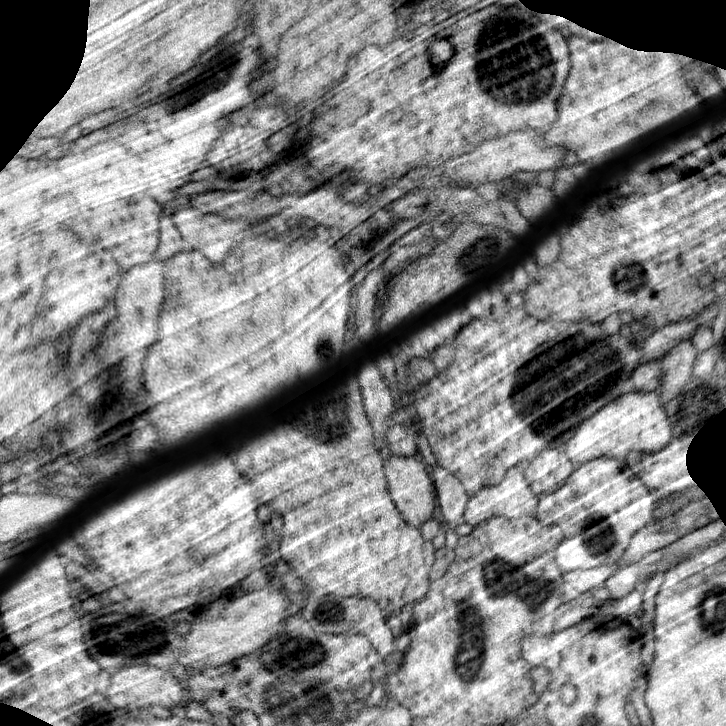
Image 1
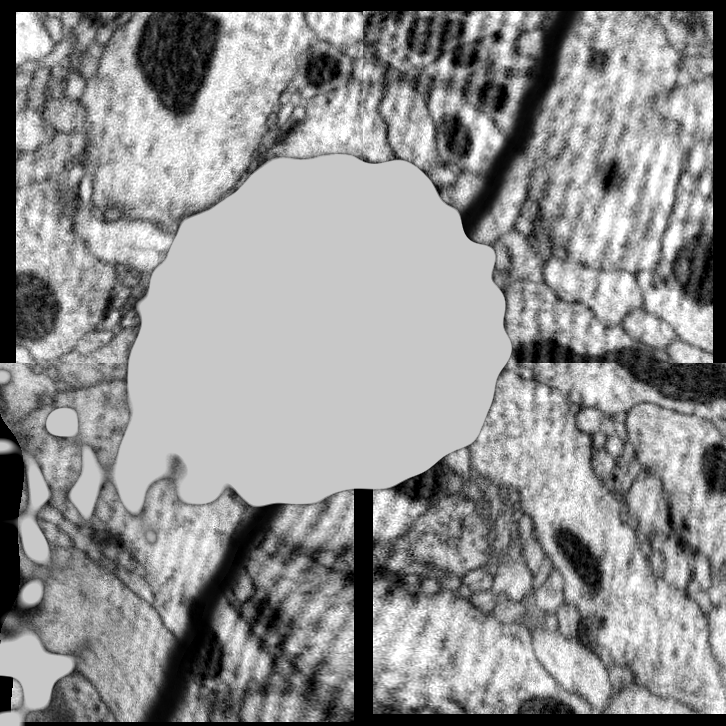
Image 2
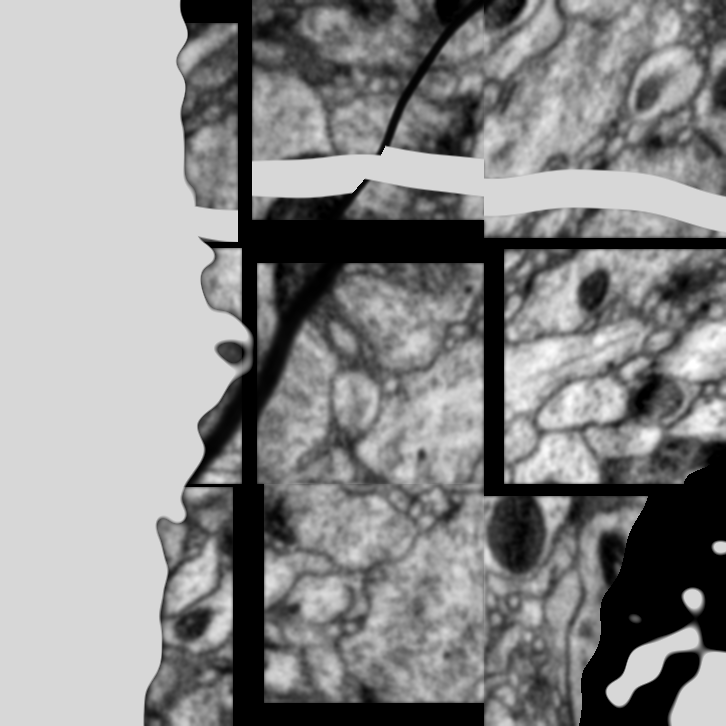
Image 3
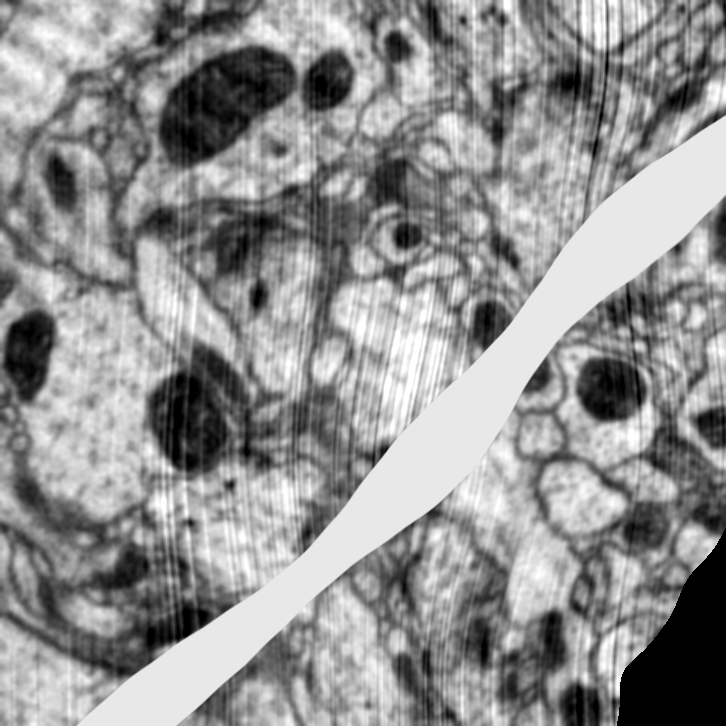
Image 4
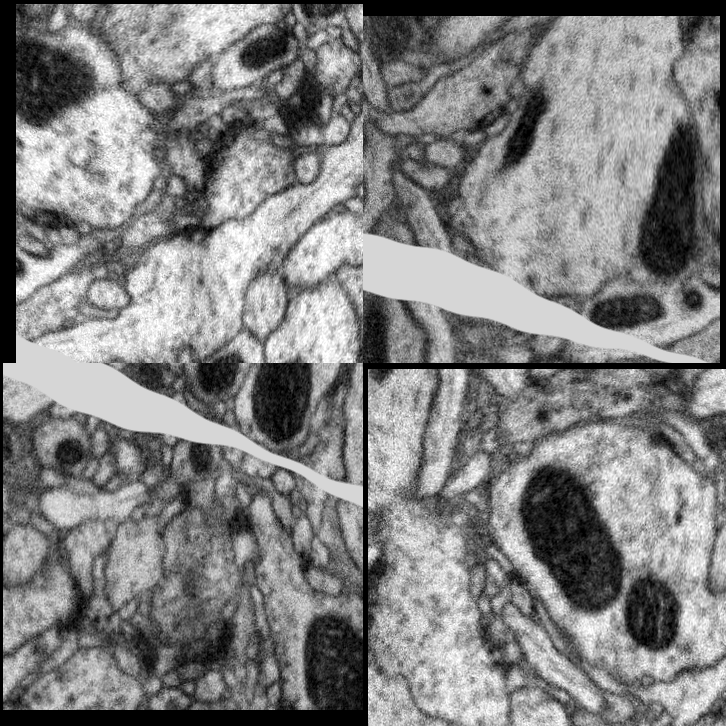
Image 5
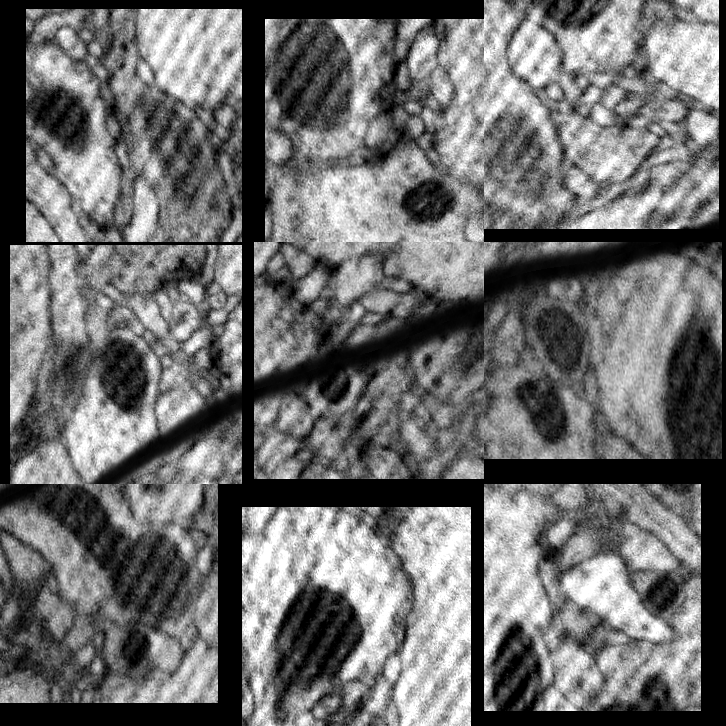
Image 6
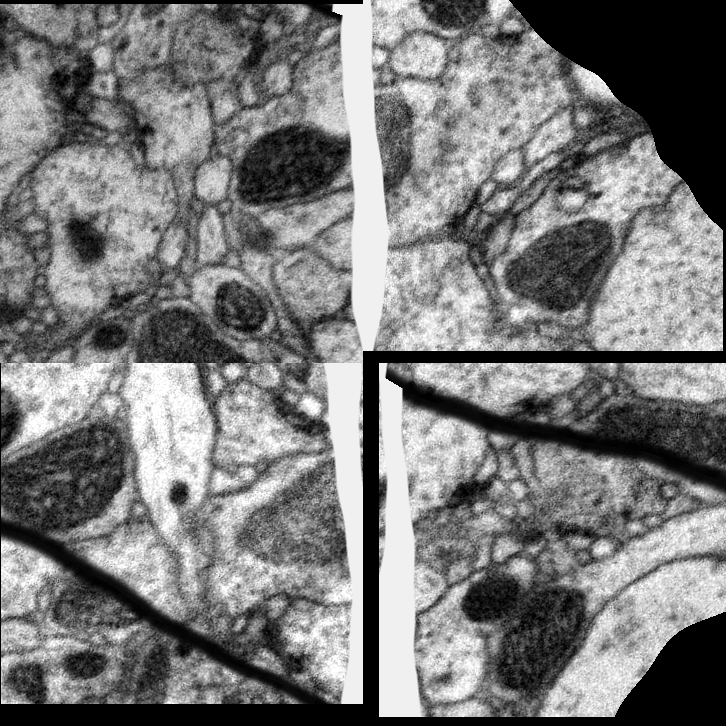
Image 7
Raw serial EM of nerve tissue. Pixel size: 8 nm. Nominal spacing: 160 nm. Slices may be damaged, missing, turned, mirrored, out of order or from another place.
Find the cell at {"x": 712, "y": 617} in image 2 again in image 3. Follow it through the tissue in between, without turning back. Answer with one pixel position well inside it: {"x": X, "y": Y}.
{"x": 663, "y": 81}

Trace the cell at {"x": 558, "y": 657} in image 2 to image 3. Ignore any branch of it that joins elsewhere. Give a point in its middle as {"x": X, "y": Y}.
{"x": 544, "y": 27}

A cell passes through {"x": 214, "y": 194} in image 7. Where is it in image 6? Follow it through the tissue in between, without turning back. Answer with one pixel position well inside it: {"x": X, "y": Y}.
{"x": 296, "y": 420}

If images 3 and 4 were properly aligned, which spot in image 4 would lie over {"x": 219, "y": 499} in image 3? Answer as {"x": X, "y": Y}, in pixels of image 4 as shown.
{"x": 341, "y": 180}

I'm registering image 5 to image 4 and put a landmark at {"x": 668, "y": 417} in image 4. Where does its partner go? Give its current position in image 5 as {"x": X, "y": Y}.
{"x": 347, "y": 384}

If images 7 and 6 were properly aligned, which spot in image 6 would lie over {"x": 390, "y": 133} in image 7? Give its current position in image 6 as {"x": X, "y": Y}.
{"x": 512, "y": 126}

